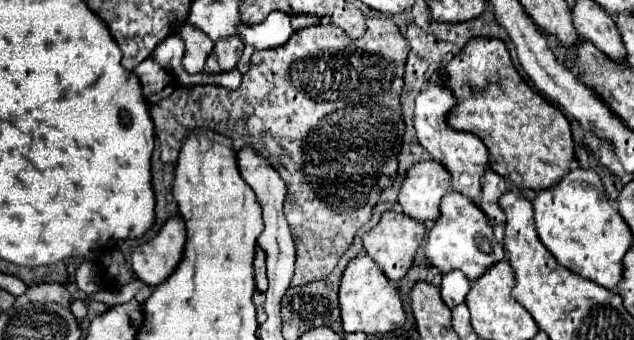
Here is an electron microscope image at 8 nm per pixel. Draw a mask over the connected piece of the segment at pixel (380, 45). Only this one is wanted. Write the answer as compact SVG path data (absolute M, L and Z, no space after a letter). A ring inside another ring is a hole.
M372 17L372 19L368 19L368 29L366 29L366 33L360 39L346 37L344 29L340 29L336 25L312 25L312 27L294 31L292 37L286 41L286 45L276 47L276 49L256 51L252 55L252 67L242 77L242 85L236 91L230 91L230 89L224 89L224 87L218 87L218 85L196 85L192 89L176 89L170 97L166 97L166 99L158 101L156 105L152 105L150 107L150 115L152 115L154 127L156 127L156 137L158 137L158 143L160 143L162 161L164 161L164 165L174 165L176 163L176 157L178 157L178 151L180 151L180 143L182 143L184 135L188 135L186 125L190 125L190 127L196 127L196 125L202 127L204 125L206 129L224 133L224 135L232 137L234 149L242 149L246 145L252 145L254 149L258 149L258 153L264 155L278 169L278 173L284 177L284 181L288 185L288 195L286 195L286 201L284 201L284 213L286 213L286 221L290 225L290 231L292 231L292 237L294 237L294 245L296 245L296 273L294 273L294 279L292 279L292 287L300 287L300 285L306 285L306 283L312 283L312 281L326 279L332 273L332 269L338 265L338 259L342 257L342 253L352 245L352 239L358 233L358 229L364 223L370 221L372 209L376 207L376 203L380 199L380 193L386 187L390 187L392 181L398 175L398 153L402 149L402 137L404 137L404 129L406 129L402 107L400 107L400 93L404 89L406 57L408 57L408 43L402 37L398 25L390 17ZM192 105L194 107L198 105L200 117L194 115L194 113L190 117Z

